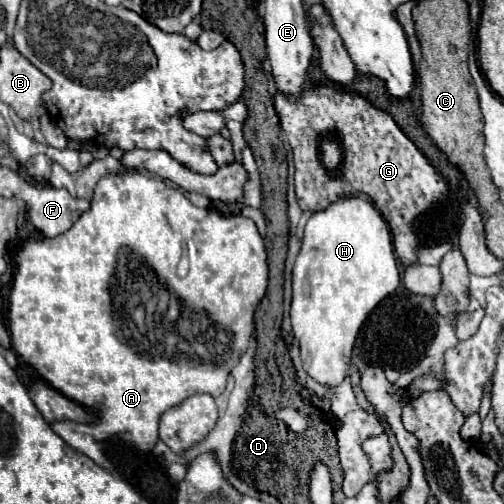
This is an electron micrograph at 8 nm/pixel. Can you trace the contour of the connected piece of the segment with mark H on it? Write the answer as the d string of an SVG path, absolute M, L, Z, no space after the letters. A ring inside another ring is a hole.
M340 197L324 211L316 211L308 219L302 249L296 257L292 271L294 295L292 295L290 319L294 337L300 343L304 369L308 371L310 377L328 385L338 385L346 377L350 353L364 319L384 297L388 297L398 287L398 283L400 273L396 265L390 229L370 201L362 197Z

